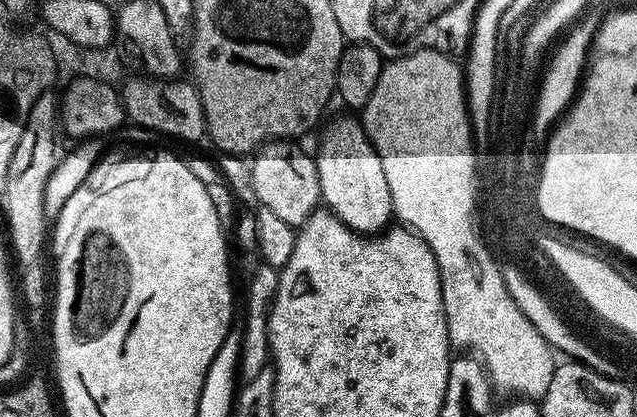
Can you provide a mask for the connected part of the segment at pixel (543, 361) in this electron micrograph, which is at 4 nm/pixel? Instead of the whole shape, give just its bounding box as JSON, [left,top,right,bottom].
[361,48,557,400]

